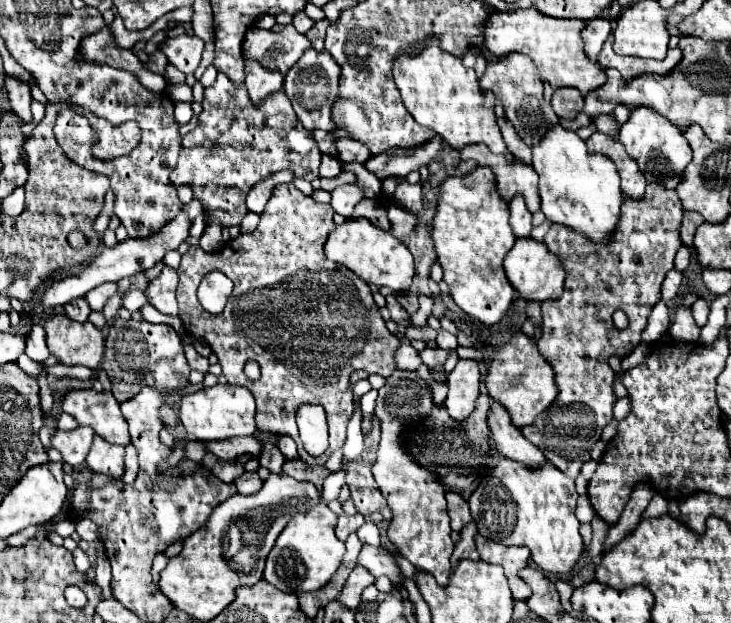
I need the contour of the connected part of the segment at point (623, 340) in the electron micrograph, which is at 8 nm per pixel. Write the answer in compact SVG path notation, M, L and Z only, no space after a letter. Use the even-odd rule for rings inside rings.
M652 181L638 201L622 195L620 219L610 243L592 243L572 227L550 227L544 237L546 245L566 265L564 293L560 299L546 299L542 303L542 333L536 341L546 361L554 365L560 393L554 405L538 415L532 425L524 427L522 433L570 479L576 479L582 465L590 461L594 443L600 439L604 425L612 421L616 395L609 357L622 358L640 343L648 315L654 303L660 301L664 275L674 267L676 251L682 245L682 215L684 209L676 189L666 189L664 183ZM616 309L628 315L629 325L624 331L612 323Z

